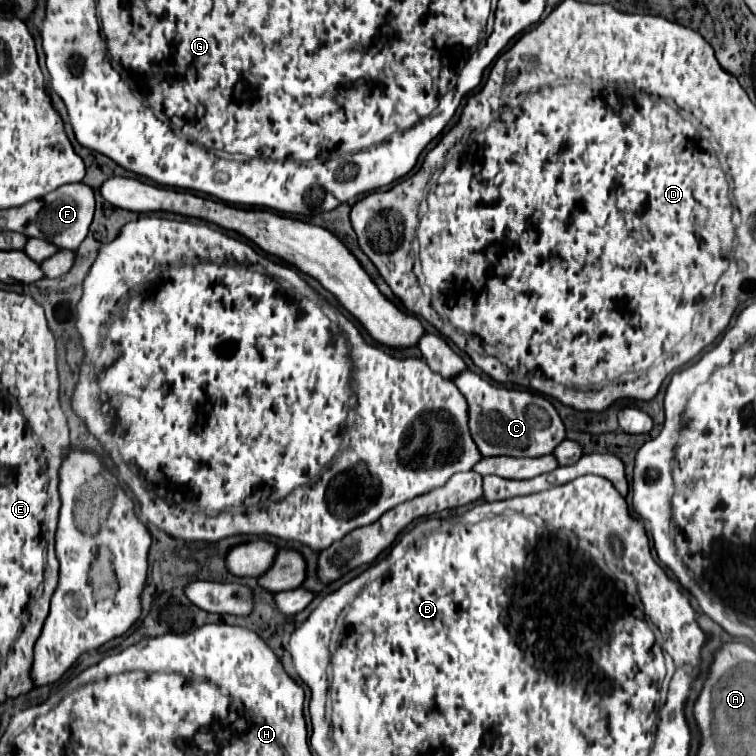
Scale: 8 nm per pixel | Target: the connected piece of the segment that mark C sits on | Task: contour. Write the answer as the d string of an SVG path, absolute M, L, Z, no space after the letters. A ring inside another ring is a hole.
M470 370L456 376L454 384L468 400L470 406L468 424L482 456L514 456L514 458L546 456L552 454L556 446L566 438L566 428L556 408L548 402L548 398L540 394L494 386Z

